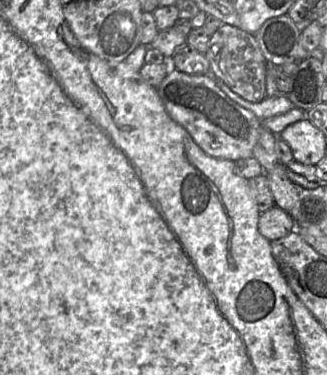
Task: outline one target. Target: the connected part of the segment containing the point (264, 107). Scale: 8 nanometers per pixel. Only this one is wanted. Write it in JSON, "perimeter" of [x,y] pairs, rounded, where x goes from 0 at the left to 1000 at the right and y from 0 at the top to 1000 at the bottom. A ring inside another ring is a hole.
{"perimeter":[[[651,205],[651,211],[670,237],[682,243],[709,269],[722,272],[743,288],[765,293],[795,320],[810,320],[832,309],[869,304],[902,285],[875,251],[813,259],[804,269],[789,275],[761,272],[709,243],[673,211],[657,205]]]}

